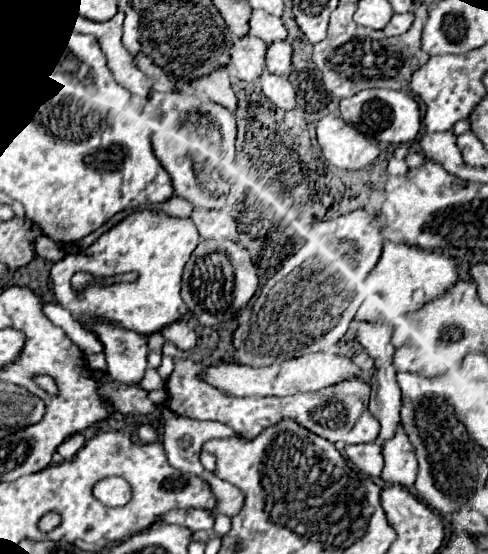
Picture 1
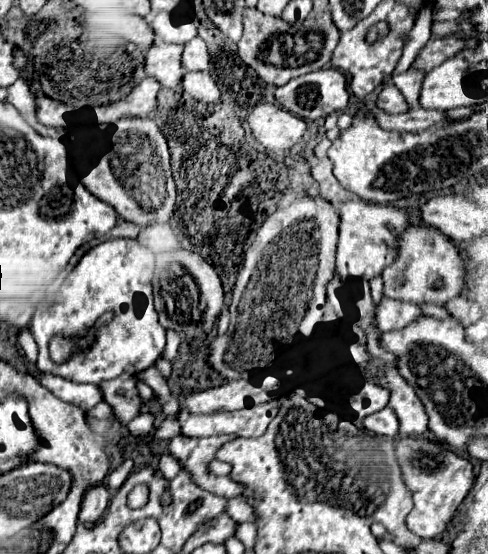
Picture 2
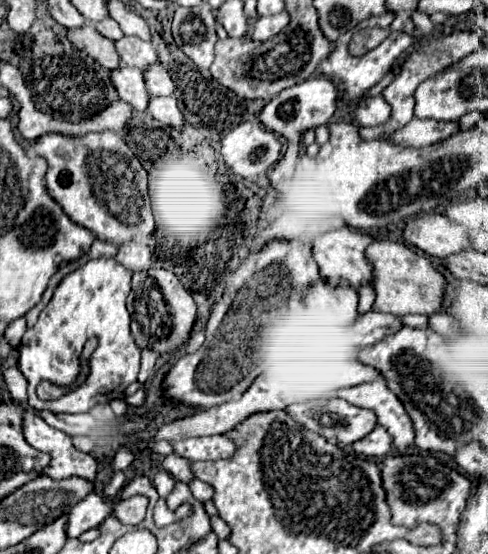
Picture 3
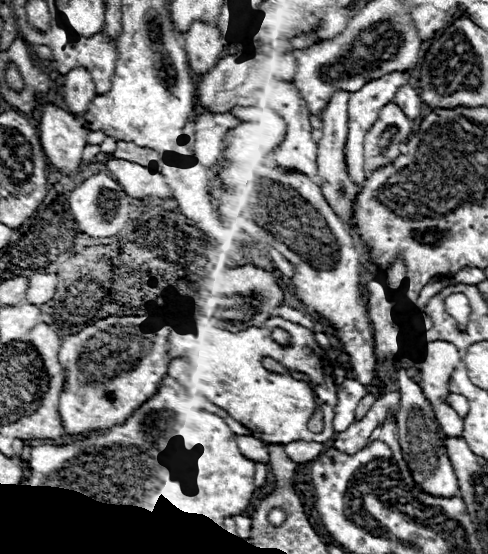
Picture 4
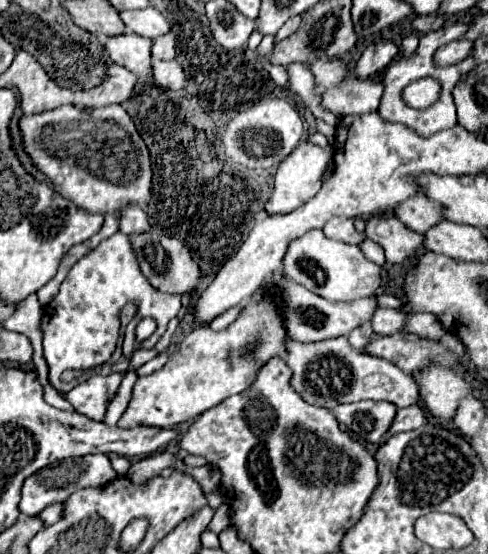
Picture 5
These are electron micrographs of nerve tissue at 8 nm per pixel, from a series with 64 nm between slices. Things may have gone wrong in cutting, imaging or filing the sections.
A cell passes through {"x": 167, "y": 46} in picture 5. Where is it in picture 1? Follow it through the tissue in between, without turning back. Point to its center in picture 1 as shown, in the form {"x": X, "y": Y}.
{"x": 279, "y": 57}

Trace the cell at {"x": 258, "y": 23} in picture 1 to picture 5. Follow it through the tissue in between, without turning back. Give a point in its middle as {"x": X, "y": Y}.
{"x": 150, "y": 23}

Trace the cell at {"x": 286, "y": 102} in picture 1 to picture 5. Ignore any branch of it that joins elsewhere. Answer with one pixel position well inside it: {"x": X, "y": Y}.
{"x": 170, "y": 75}

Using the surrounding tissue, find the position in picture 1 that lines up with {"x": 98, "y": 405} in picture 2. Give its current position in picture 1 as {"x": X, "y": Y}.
{"x": 100, "y": 355}

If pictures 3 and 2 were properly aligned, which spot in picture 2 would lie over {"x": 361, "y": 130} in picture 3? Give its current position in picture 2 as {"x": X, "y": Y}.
{"x": 374, "y": 116}

